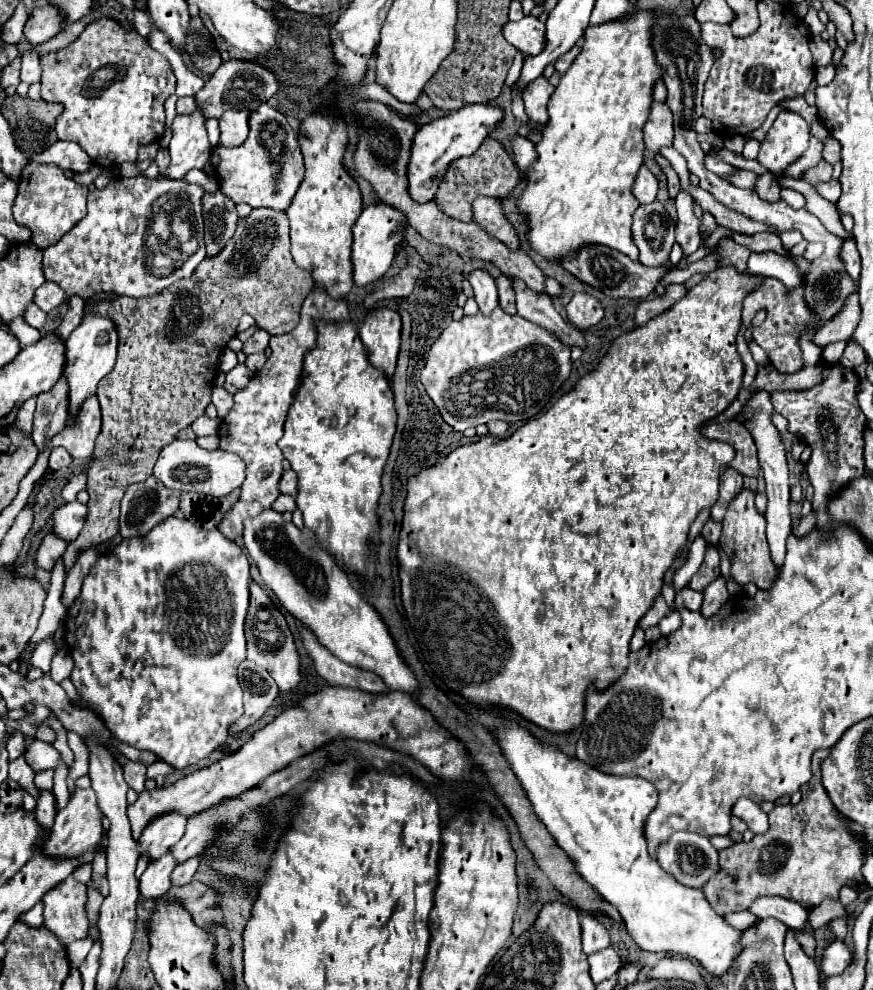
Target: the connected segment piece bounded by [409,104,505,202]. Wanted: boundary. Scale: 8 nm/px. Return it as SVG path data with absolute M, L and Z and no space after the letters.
M467 104L467 108L459 108L459 112L437 118L419 128L413 140L411 162L409 162L409 192L415 202L429 202L435 192L441 174L445 174L447 166L461 158L471 156L481 142L487 138L487 130L495 130L495 126L505 116L505 108L499 104Z

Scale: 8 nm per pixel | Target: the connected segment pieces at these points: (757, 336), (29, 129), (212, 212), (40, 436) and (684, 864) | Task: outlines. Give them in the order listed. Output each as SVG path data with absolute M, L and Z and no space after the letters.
M763 276L759 288L755 292L749 292L747 298L743 300L743 324L747 328L751 328L751 320L757 310L761 310L761 308L767 310L765 322L753 330L753 340L767 352L769 360L781 374L795 374L795 372L803 370L803 352L801 352L801 344L799 344L801 332L813 330L813 334L817 334L817 330L823 328L823 320L809 308L803 292L805 292L805 282L801 282L793 290L789 290L783 286L781 280Z
M7 96L1 106L3 116L11 124L17 148L31 158L57 142L55 120L63 112L61 104L31 100L27 96Z
M221 190L205 192L203 196L203 218L205 218L205 244L207 256L215 256L223 250L223 244L233 236L237 226L237 208L233 200L227 200Z
M61 378L49 392L37 396L37 410L31 436L39 454L47 446L47 440L51 440L59 430L65 428L65 420L67 420L67 382Z
M677 832L657 852L659 866L679 884L703 888L707 880L719 874L719 854L709 838L689 832Z

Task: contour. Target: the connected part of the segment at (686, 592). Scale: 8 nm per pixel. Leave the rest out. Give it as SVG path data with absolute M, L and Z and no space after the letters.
M685 586L683 590L679 590L679 592L677 592L677 596L675 596L675 602L677 602L677 608L701 610L701 604L703 604L703 594L701 594L701 592L695 592L695 590L691 590L689 586Z

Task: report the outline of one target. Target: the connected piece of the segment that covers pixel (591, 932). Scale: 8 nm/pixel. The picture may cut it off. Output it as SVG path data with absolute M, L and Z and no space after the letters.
M583 916L581 926L583 926L583 952L585 954L593 954L609 946L609 932L597 918Z

